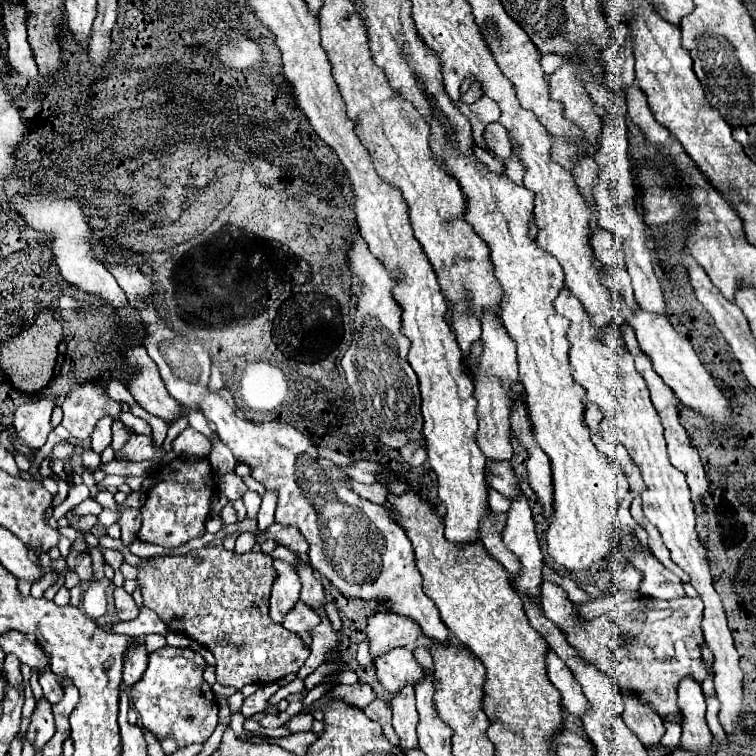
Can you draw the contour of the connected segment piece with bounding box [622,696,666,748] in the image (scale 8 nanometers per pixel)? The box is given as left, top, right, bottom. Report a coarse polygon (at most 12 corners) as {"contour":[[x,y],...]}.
{"contour":[[622,696],[624,722],[646,748],[660,744],[662,718]]}

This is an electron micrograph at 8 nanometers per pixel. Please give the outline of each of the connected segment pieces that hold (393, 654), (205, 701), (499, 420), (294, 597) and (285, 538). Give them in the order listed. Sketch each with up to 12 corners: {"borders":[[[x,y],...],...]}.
{"borders":[[[408,648],[378,656],[374,668],[388,692],[422,678]],[[192,648],[148,656],[130,690],[142,726],[206,742],[218,702]],[[484,314],[484,356],[474,378],[478,442],[488,460],[510,460],[514,340]],[[282,560],[270,594],[270,618],[282,624],[300,600],[300,578]],[[268,526],[256,542],[272,538],[298,556],[308,554],[308,542],[294,526]]]}

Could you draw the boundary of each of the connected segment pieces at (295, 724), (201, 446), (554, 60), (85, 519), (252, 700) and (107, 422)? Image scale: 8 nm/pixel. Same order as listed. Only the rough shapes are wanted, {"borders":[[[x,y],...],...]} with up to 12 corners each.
{"borders":[[[298,714],[286,726],[304,732],[314,724],[312,714]],[[190,426],[172,442],[174,454],[210,454],[210,440]],[[556,54],[542,56],[542,70],[550,76],[562,64]],[[72,510],[65,517],[73,528],[89,531],[98,521],[92,514],[76,517]],[[278,684],[260,686],[242,706],[244,716],[262,712],[268,698],[278,690]],[[104,416],[90,436],[101,454],[112,441],[111,416]]]}

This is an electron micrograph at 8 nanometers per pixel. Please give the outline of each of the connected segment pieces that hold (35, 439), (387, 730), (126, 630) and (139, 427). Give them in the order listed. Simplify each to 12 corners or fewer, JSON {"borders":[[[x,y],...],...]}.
{"borders":[[[52,398],[16,408],[14,432],[30,448],[42,448],[52,432]],[[376,698],[364,708],[370,720],[382,726],[394,746],[400,744],[392,728],[388,702]],[[146,606],[138,618],[118,622],[112,632],[128,636],[174,632],[172,624],[159,619]],[[120,412],[120,418],[136,434],[152,434],[152,428],[132,412]]]}

